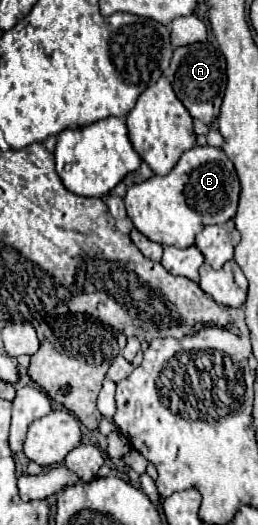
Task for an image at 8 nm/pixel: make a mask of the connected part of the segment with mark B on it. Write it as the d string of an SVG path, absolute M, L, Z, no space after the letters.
M191 147L167 175L153 175L151 179L131 185L125 193L127 215L135 227L155 243L187 249L201 233L203 215L209 223L227 223L237 211L239 179L229 157L217 147Z

